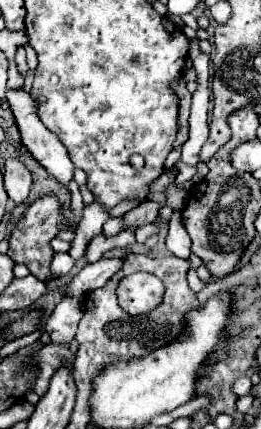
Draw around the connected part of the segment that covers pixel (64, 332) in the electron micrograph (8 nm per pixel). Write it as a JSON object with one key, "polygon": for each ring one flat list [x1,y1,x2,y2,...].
{"polygon":[[67,296,62,299,62,303,56,305,54,313,48,317,46,323,46,333,52,337,54,343,66,343,74,339,76,327,84,315,84,298]]}

